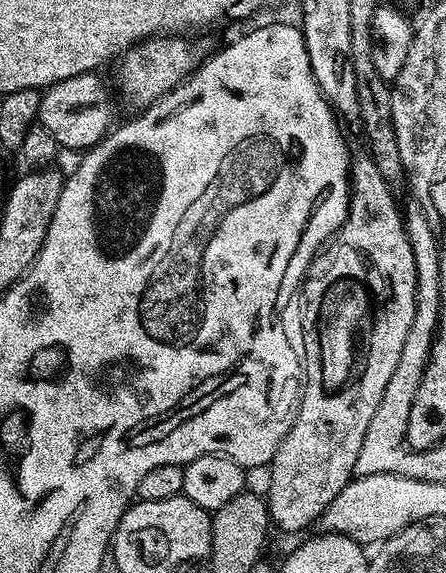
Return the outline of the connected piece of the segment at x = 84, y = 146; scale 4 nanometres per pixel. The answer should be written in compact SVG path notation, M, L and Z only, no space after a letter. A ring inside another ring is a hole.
M91 73L68 77L41 92L42 104L38 110L37 122L56 137L59 148L85 152L111 130L115 122L114 99L100 76L101 74Z

